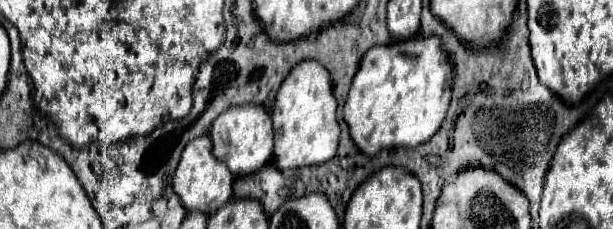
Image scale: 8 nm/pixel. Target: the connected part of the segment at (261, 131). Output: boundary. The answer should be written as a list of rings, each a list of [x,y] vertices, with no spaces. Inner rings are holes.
[[[230,106],[230,110],[224,110],[214,120],[208,136],[212,140],[214,156],[224,162],[234,176],[254,174],[272,160],[274,130],[270,114],[262,106]]]

